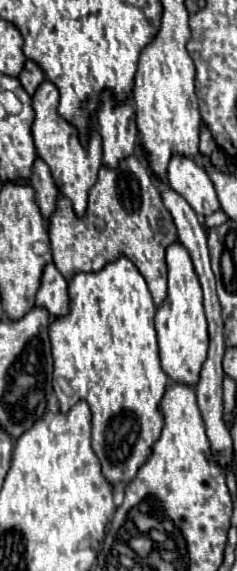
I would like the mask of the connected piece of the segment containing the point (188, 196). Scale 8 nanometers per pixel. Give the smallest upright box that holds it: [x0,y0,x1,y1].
[168,155,220,217]

